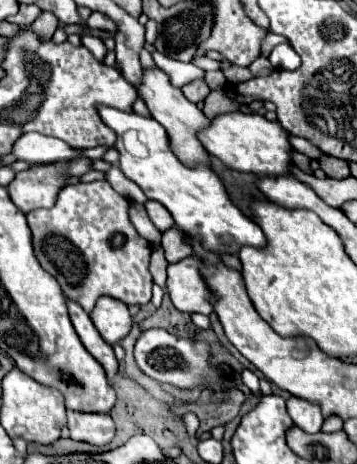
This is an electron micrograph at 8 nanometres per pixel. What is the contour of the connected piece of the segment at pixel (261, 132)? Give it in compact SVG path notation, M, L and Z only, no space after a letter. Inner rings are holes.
M230 112L214 118L208 128L198 134L204 148L220 158L228 168L238 172L252 172L256 176L290 176L292 174L292 144L288 132L280 126L278 120L270 122L260 114Z

